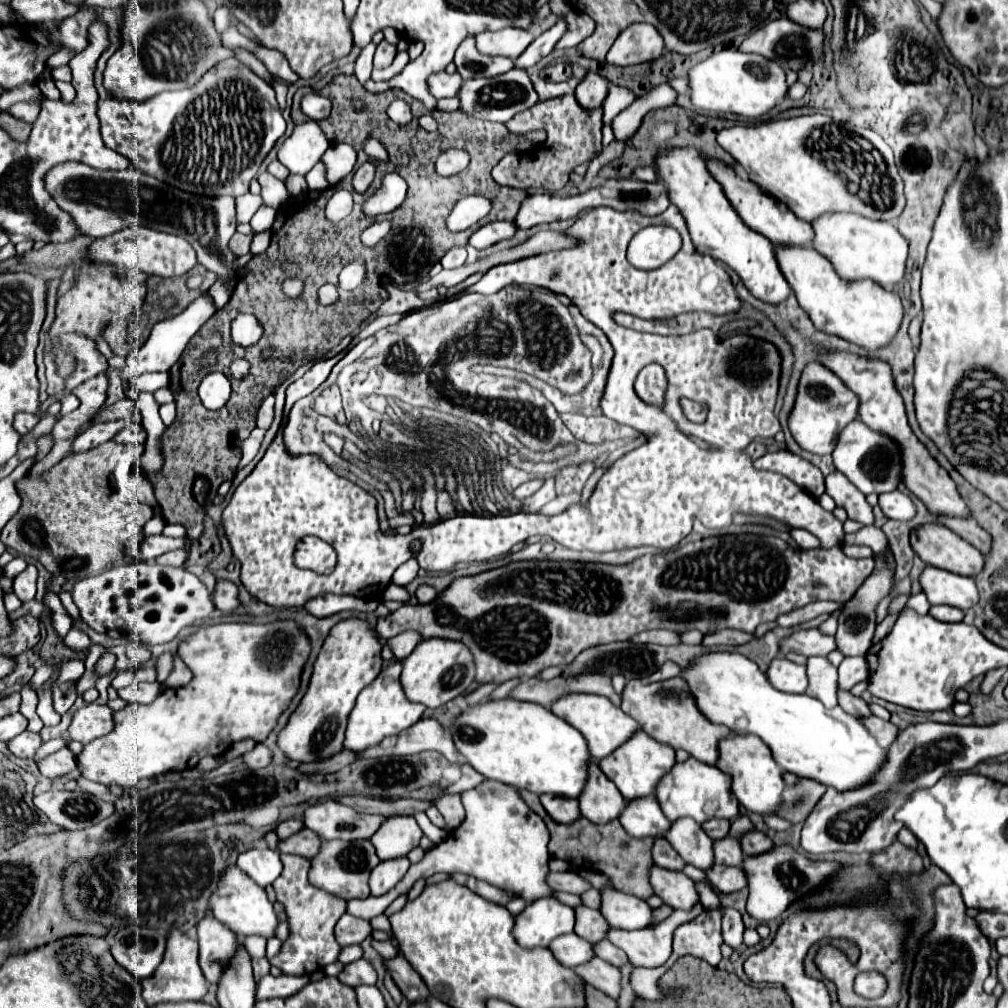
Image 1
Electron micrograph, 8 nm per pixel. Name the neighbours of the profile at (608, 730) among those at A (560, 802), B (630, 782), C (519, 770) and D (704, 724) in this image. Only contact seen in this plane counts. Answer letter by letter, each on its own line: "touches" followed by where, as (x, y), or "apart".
A: apart
B: touches (619, 746)
C: touches (573, 727)
D: touches (630, 716)

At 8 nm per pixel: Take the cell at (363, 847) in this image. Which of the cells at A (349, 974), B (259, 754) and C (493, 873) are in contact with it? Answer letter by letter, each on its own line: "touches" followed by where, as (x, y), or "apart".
A: apart
B: apart
C: touches (359, 898)

